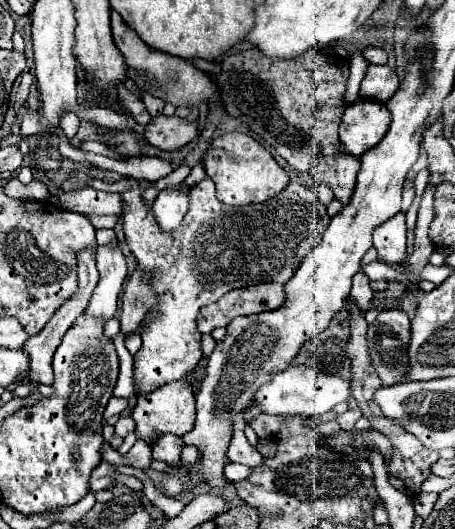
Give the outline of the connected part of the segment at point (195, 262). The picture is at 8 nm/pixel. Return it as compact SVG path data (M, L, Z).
M212 179L200 181L196 187L189 188L189 209L182 221L182 225L172 231L164 233L158 229L158 223L154 219L152 207L144 203L144 191L150 189L150 181L140 181L140 187L124 189L120 197L124 199L122 209L122 225L124 235L130 251L134 253L136 261L140 263L140 269L152 277L152 289L158 297L158 305L152 307L144 317L142 327L142 347L134 355L134 383L136 383L136 395L152 393L154 389L184 379L186 373L190 373L200 355L200 337L202 333L196 329L194 319L202 305L208 305L216 299L220 299L230 289L244 289L258 283L286 283L298 269L298 265L304 261L304 257L312 251L314 245L322 241L322 235L330 223L330 217L326 213L326 207L318 201L316 191L300 185L300 183L288 183L288 187L276 195L274 199L266 203L254 203L246 207L228 207L220 203L214 195L214 183Z

